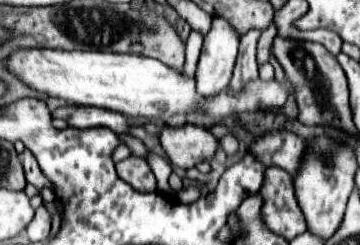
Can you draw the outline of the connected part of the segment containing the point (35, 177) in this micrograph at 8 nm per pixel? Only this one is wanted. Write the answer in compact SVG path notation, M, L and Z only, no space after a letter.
M25 150L25 152L21 154L21 164L23 164L23 170L25 170L27 182L31 182L31 184L37 186L37 188L51 188L51 190L55 190L55 186L49 182L49 178L41 172L41 168L39 168L39 164L37 164L37 160L33 158L31 152Z

